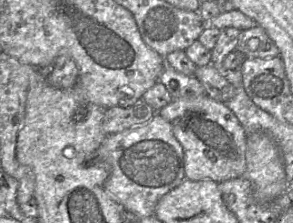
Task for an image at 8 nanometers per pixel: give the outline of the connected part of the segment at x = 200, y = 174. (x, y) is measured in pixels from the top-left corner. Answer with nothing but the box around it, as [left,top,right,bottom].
[155,94,247,183]

